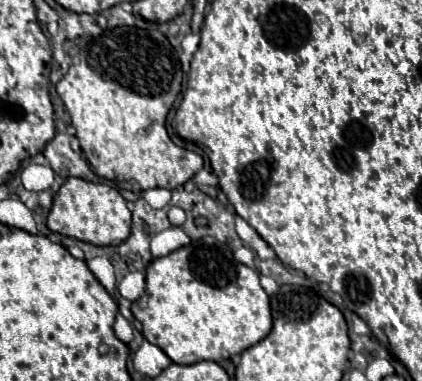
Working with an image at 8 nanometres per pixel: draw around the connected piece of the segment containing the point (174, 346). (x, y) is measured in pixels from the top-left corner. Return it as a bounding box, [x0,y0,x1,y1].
[132,243,272,365]

